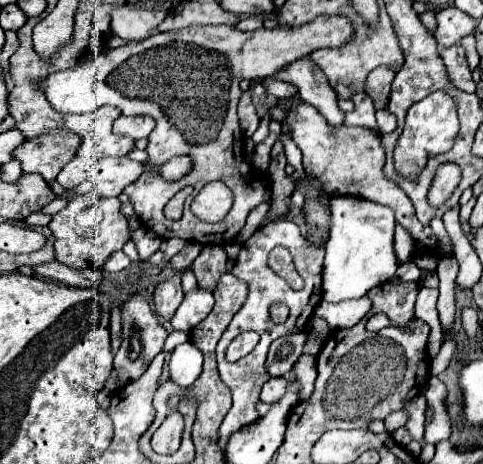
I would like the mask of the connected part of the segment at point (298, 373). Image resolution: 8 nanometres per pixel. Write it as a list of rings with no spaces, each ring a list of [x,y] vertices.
[[[303,354],[293,366],[293,378],[295,378],[295,384],[299,386],[299,398],[301,400],[307,400],[311,396],[315,376],[317,376],[317,372],[315,372],[315,356]]]

